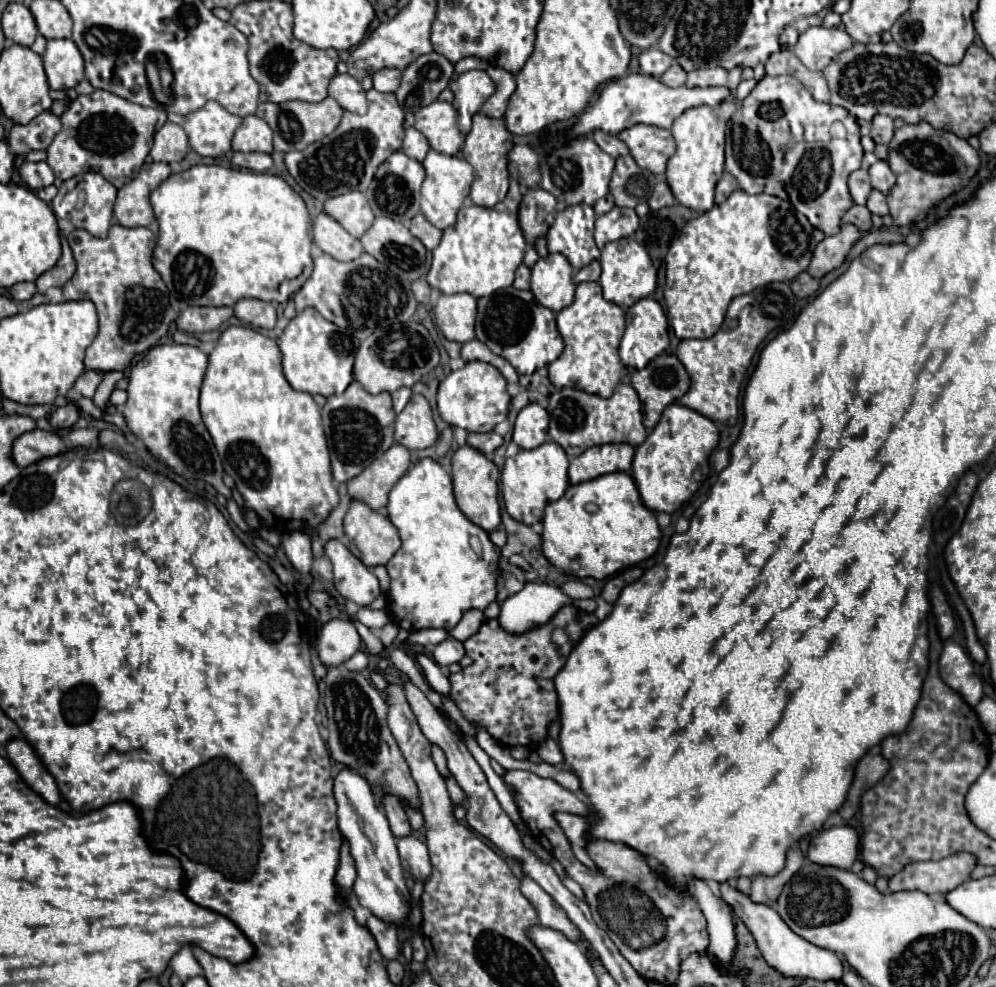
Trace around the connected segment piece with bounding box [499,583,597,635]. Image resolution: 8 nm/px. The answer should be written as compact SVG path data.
M527 583L519 593L509 597L501 605L499 623L501 627L505 627L505 631L521 635L521 631L529 631L529 627L539 627L541 623L549 623L549 619L565 603L573 603L583 611L595 611L597 607L593 599L571 599L555 585Z

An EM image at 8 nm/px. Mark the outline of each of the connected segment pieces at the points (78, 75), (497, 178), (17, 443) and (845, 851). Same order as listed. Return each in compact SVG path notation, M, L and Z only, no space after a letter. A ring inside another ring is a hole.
M49 39L43 65L51 89L71 89L85 79L83 57L71 39Z
M477 113L473 117L473 127L467 133L463 155L465 155L467 163L471 163L471 167L475 169L475 181L471 185L471 195L469 195L475 205L493 207L499 203L499 197L505 193L507 183L509 183L507 155L513 149L513 145L515 145L513 135L507 131L503 119L493 119L493 117L481 115L481 113ZM501 185L503 185L503 191L501 191Z
M33 429L27 431L23 435L19 435L13 441L13 449L11 449L11 457L13 463L23 469L43 457L53 457L61 451L67 451L65 443L59 439L59 435L51 433L51 431L41 431L41 429Z
M851 825L831 827L817 833L811 843L807 857L819 865L831 865L849 869L859 855L859 833Z

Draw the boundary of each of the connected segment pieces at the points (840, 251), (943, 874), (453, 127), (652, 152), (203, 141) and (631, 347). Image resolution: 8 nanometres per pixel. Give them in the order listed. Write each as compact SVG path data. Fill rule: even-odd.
M843 223L835 235L829 235L821 243L817 243L807 273L815 279L821 279L825 273L839 267L859 237L861 233L857 227L853 227L851 223Z
M953 853L939 861L917 861L905 865L889 879L891 891L923 891L927 895L947 893L969 879L977 859L973 853Z
M433 101L415 113L415 127L421 131L431 149L443 155L457 155L463 145L461 131L457 129L457 111L451 103Z
M637 123L619 131L617 137L627 143L637 165L653 173L663 173L669 157L675 153L675 141L669 129Z
M209 101L203 109L189 115L169 115L169 121L181 125L189 135L189 145L203 157L219 157L231 149L231 139L241 117L231 115L219 103Z
M645 297L627 309L627 329L619 345L621 361L627 367L643 369L651 359L669 347L669 323L663 307Z

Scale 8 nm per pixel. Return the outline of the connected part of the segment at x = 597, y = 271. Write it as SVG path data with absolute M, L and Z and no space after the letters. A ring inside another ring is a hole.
M593 261L593 263L585 265L583 269L579 269L579 271L575 273L573 281L575 281L575 283L583 283L583 281L599 281L599 277L601 277L601 265L599 265L599 261Z

